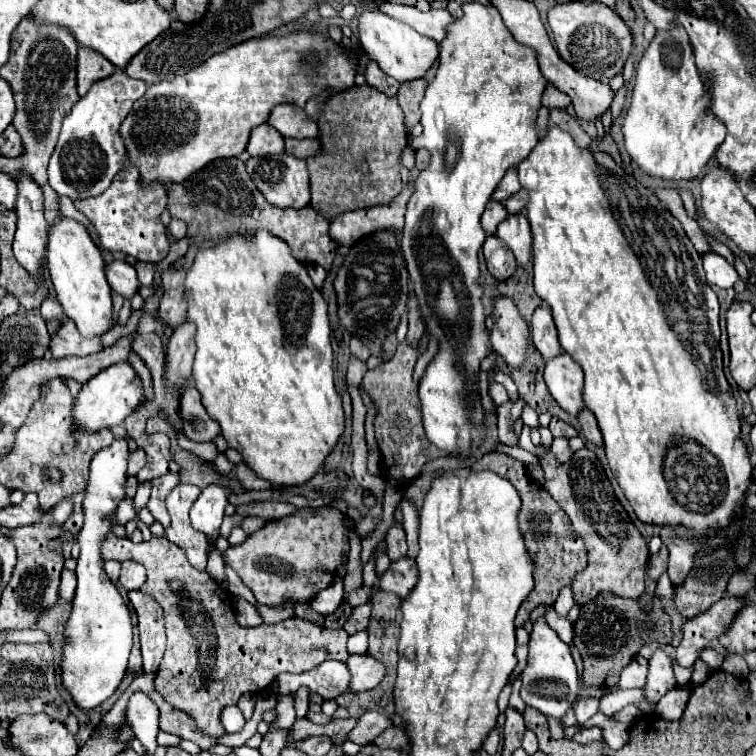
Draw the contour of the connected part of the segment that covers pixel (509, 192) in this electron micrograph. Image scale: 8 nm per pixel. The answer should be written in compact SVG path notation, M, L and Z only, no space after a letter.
M511 168L507 170L507 174L503 176L503 180L499 182L497 190L493 192L493 200L499 200L499 202L505 202L509 196L513 196L515 192L519 192L521 186L519 186L519 180L517 180L517 170Z

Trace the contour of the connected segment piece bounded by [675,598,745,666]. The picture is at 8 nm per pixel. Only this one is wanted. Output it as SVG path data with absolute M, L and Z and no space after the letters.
M721 598L707 612L687 620L683 624L683 640L675 648L675 662L679 666L693 666L703 648L715 648L718 653L727 656L729 652L726 649L717 649L717 636L727 630L743 606L745 598Z

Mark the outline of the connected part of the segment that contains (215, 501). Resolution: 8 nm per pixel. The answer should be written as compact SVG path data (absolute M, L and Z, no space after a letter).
M209 484L201 490L199 498L191 506L191 524L195 530L203 532L207 538L215 540L219 534L219 526L225 516L229 490L221 484Z

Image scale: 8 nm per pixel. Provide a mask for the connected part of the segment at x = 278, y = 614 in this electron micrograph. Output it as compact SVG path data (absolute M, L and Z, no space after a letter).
M258 603L260 614L265 623L277 623L281 620L294 616L294 605L292 603L286 603L284 606L271 609L265 605Z

